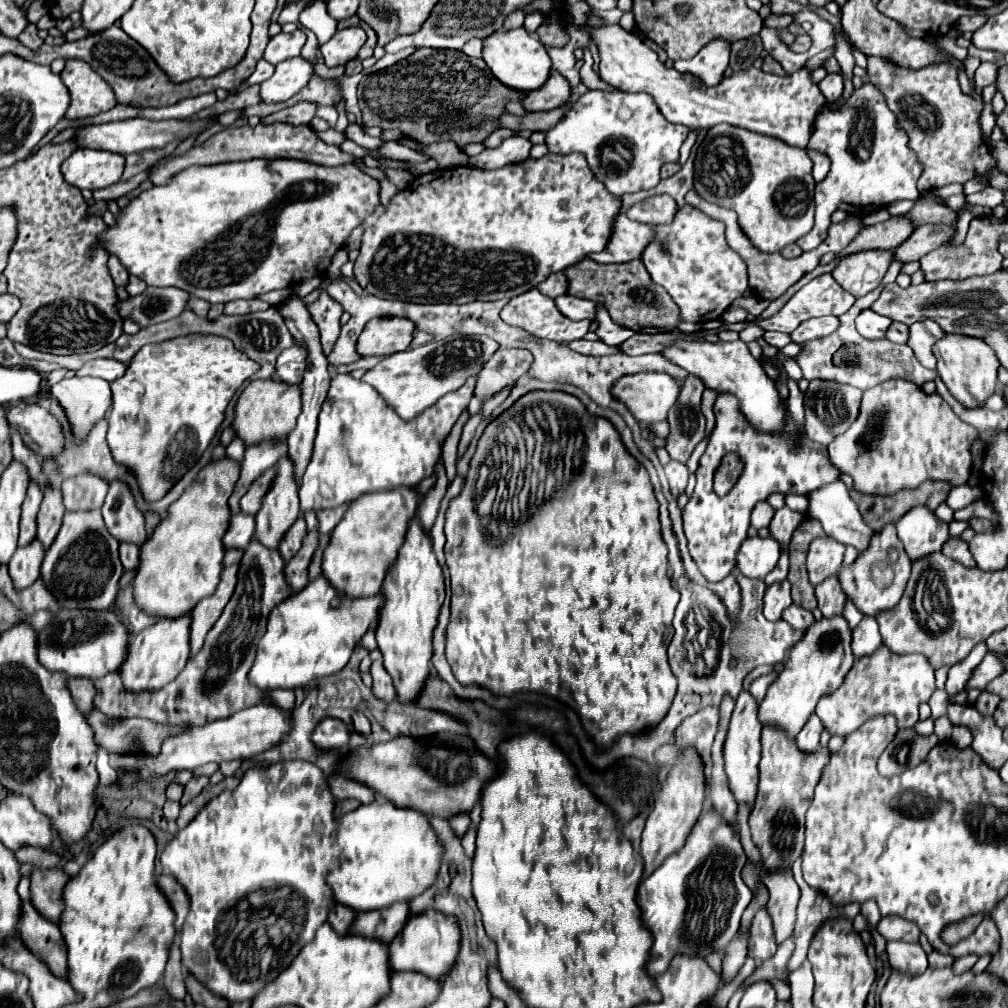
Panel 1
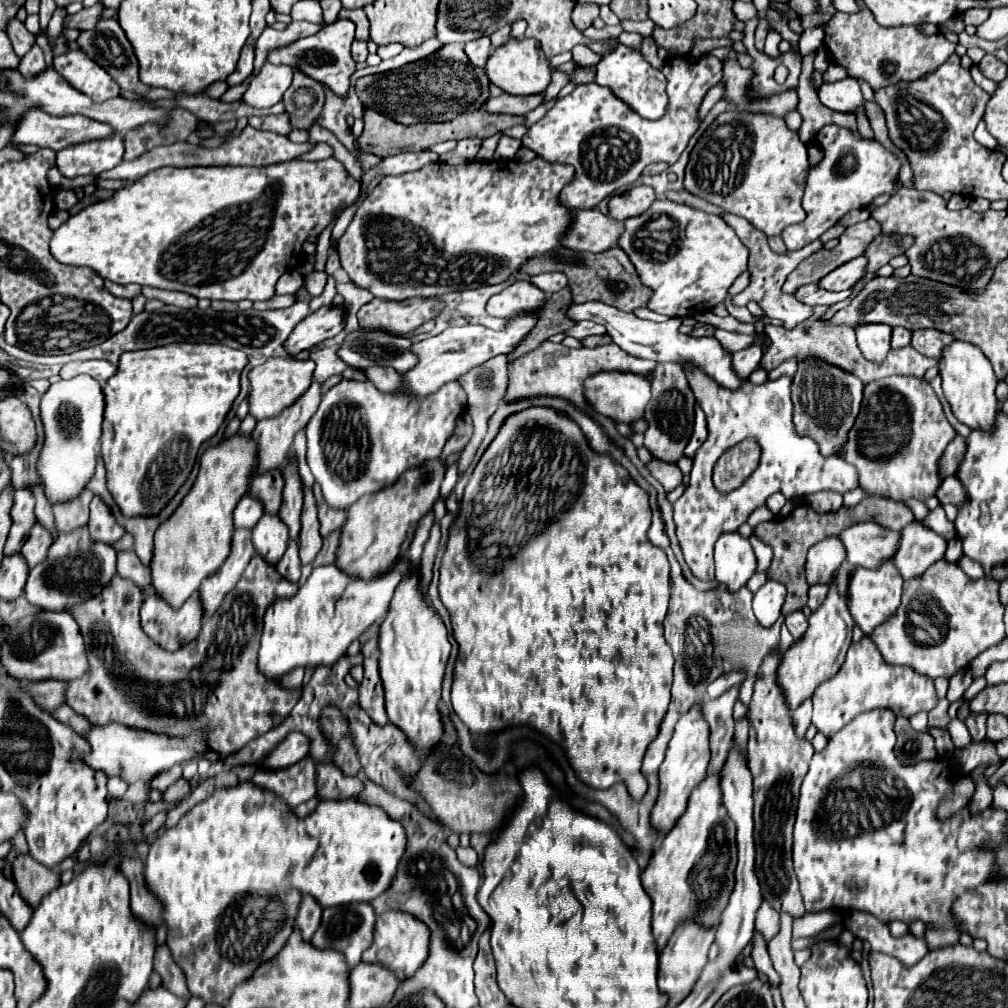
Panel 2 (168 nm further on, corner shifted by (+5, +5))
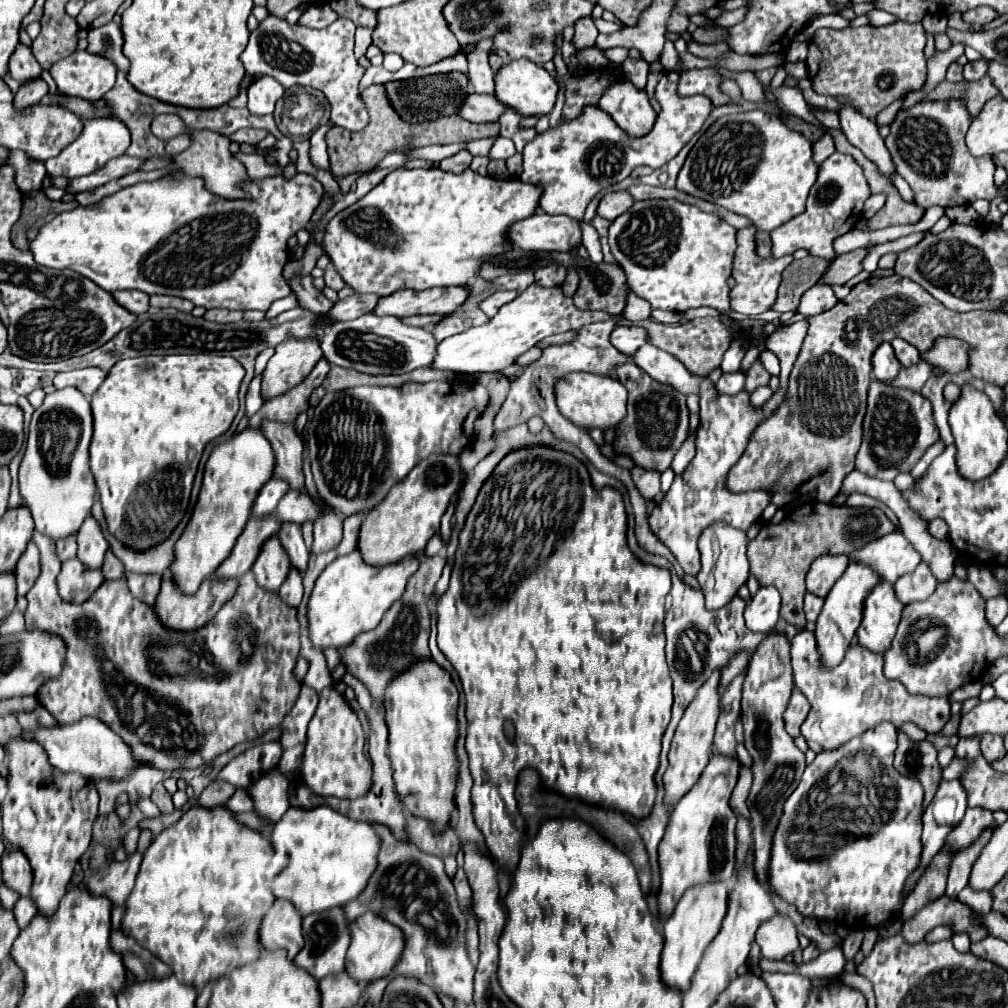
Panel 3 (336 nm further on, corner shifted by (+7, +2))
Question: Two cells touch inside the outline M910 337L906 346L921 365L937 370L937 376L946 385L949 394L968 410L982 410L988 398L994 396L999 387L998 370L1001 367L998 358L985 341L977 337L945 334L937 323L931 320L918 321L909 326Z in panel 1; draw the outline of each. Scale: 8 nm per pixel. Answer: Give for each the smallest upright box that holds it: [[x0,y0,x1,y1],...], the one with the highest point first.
[[906,320,945,370],[933,334,1001,410]]

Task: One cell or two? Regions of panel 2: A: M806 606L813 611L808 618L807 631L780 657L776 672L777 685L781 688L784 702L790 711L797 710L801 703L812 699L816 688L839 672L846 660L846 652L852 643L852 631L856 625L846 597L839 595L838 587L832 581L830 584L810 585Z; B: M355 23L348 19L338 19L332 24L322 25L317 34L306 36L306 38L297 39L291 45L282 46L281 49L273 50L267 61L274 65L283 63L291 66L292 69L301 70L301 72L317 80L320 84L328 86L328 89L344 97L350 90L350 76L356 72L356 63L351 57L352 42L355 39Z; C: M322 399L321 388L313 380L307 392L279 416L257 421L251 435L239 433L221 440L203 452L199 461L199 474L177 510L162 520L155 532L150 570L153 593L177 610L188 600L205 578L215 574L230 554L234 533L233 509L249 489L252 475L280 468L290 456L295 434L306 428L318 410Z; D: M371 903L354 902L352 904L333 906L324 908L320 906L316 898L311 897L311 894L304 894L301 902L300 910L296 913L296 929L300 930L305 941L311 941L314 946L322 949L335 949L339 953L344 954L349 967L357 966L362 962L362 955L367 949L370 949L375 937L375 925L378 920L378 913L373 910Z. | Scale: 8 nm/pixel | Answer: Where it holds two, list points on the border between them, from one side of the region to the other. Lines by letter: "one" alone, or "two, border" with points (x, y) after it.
A: two, border (830, 584), (824, 600), (813, 611)
B: one
C: two, border (251, 435), (250, 437), (257, 447), (254, 467), (251, 470), (252, 474)
D: two, border (323, 909), (319, 925), (310, 940)

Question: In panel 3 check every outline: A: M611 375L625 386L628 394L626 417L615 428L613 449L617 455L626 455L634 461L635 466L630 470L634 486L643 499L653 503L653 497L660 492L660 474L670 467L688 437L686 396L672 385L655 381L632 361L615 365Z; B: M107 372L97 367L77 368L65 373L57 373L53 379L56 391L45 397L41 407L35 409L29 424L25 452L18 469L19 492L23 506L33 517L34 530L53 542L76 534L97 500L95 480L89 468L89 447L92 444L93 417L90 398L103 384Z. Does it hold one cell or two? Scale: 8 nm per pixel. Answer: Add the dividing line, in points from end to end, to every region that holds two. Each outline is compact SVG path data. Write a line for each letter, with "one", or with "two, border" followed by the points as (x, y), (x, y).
A: two, border (635, 466), (653, 469), (660, 473)
B: two, border (56, 390), (72, 386), (89, 400)

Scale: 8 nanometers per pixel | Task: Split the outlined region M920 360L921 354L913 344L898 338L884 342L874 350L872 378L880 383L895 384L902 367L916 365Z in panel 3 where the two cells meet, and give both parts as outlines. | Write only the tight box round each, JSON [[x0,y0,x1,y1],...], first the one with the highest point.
[[890,338,922,367],[872,342,902,384]]

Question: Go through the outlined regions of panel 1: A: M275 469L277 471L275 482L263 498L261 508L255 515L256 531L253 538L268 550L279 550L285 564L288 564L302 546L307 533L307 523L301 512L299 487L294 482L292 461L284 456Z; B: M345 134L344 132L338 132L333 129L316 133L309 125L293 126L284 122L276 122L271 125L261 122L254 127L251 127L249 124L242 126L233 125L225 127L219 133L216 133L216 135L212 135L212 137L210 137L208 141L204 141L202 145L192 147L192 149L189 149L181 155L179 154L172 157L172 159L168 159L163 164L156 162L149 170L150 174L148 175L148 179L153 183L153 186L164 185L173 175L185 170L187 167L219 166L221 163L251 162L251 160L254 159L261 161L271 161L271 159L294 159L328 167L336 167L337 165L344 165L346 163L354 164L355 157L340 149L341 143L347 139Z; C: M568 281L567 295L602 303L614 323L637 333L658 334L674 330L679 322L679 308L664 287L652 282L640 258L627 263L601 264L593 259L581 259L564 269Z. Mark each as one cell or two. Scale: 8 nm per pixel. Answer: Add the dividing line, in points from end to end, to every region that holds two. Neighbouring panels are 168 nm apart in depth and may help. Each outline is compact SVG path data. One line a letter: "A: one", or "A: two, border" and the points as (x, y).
A: two, border (301, 514), (293, 522), (279, 543), (279, 549)
B: two, border (316, 133), (328, 144), (339, 146)
C: one

